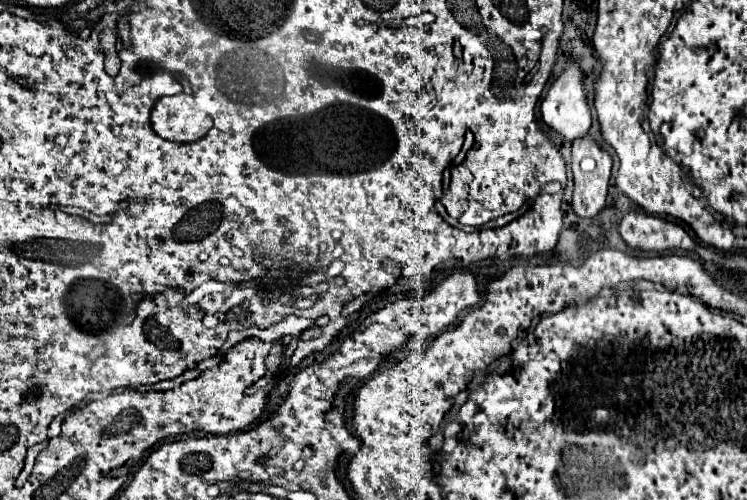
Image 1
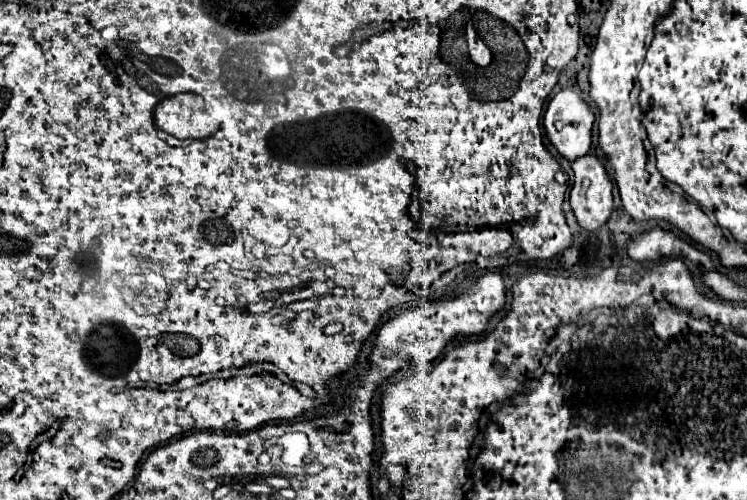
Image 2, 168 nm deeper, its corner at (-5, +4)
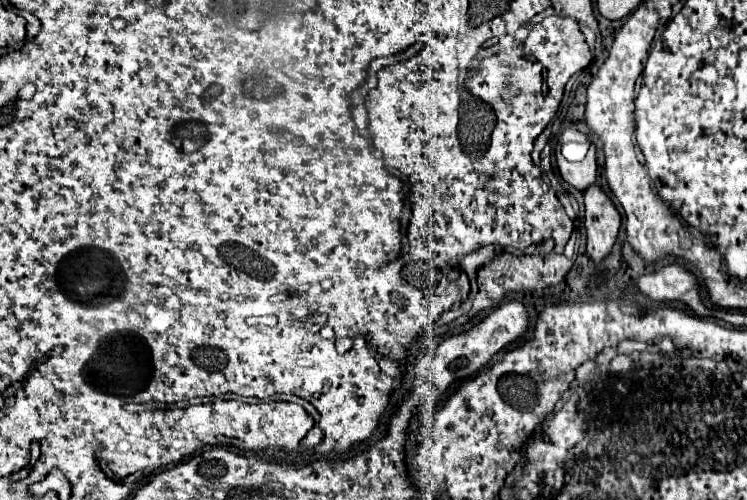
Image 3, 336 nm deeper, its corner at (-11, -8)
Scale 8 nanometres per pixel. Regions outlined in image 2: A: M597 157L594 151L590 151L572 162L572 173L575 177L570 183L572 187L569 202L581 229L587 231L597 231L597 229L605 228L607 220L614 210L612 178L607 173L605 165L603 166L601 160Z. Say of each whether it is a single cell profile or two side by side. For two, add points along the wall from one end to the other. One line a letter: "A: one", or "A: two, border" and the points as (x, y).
A: one

